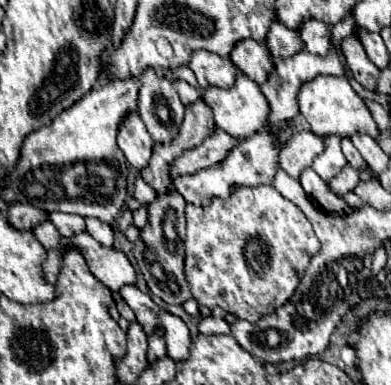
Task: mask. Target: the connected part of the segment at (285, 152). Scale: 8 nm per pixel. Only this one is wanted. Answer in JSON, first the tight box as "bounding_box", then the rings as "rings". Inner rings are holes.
{"bounding_box":[280,132,324,178],"rings":[[[292,132],[286,140],[280,140],[280,168],[290,176],[298,178],[300,172],[310,166],[310,162],[324,150],[320,136],[312,132]]]}

